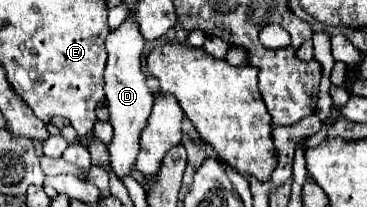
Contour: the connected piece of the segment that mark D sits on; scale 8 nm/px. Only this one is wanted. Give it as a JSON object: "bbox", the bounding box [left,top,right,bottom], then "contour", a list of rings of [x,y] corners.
{"bbox":[105,20,153,178],"contour":[[[127,20],[119,26],[119,30],[109,32],[105,40],[109,60],[105,68],[105,94],[107,94],[107,108],[109,108],[109,122],[113,126],[113,138],[109,142],[109,154],[111,154],[111,166],[119,178],[127,176],[135,164],[135,156],[139,152],[139,132],[143,130],[143,124],[153,108],[153,92],[147,86],[147,78],[141,70],[141,54],[145,40],[135,28],[133,20]]]}

